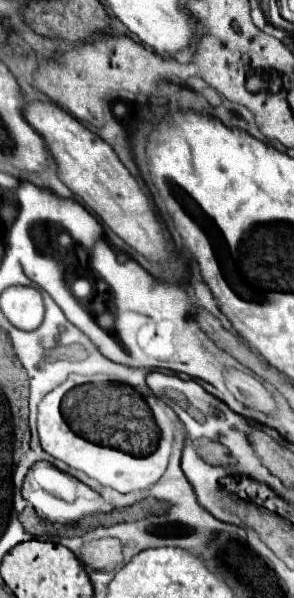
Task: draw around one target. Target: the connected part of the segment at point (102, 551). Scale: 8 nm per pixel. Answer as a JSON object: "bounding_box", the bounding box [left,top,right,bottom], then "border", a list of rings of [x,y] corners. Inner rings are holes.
{"bounding_box":[80,538,122,572],"border":[[[100,538],[86,542],[80,550],[80,562],[94,570],[112,572],[122,564],[122,546],[116,538]]]}

